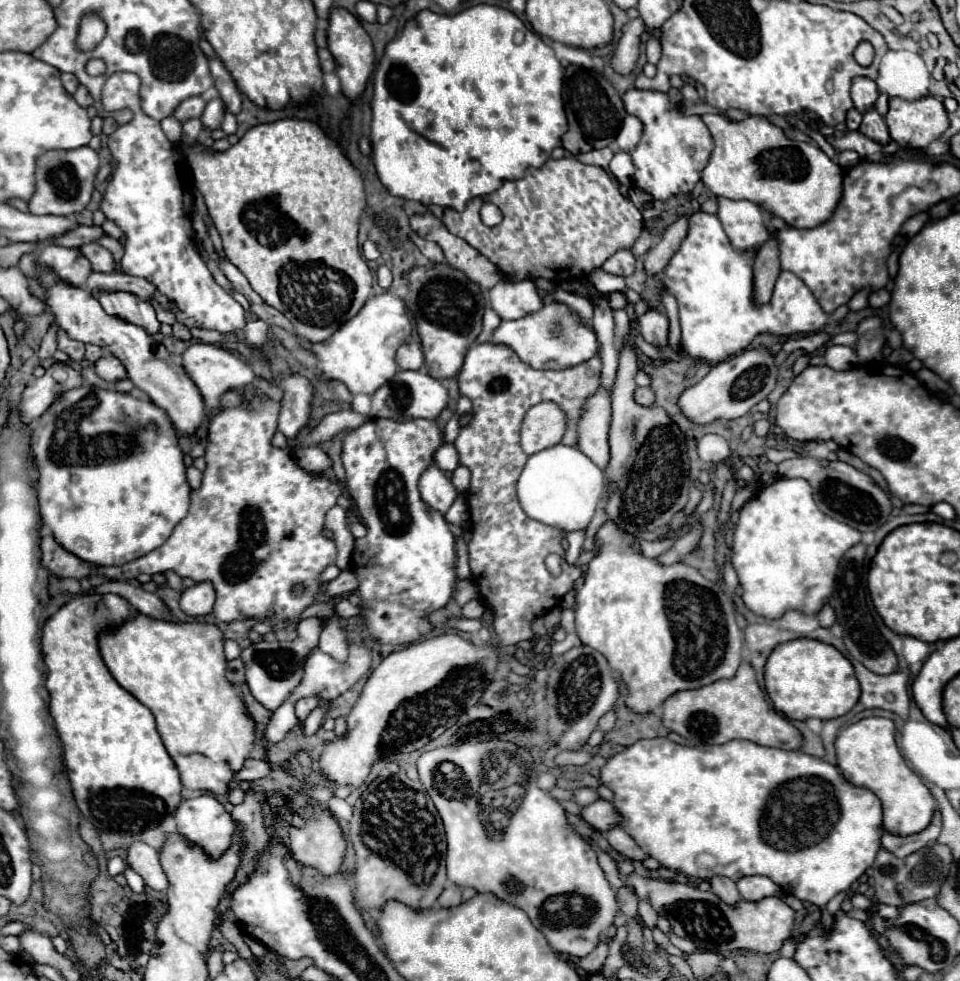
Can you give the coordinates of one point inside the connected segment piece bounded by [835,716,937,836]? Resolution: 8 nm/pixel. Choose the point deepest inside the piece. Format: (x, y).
(867, 756)

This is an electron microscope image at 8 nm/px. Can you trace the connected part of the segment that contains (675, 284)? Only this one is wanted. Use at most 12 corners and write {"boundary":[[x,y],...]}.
{"boundary":[[695,212],[663,272],[681,350],[721,362],[757,334],[813,334],[827,314],[781,272],[753,304],[756,253]]}

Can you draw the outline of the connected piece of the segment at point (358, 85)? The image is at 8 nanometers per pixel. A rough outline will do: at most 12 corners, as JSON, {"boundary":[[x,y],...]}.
{"boundary":[[345,8],[329,16],[327,48],[347,100],[363,94],[375,54]]}

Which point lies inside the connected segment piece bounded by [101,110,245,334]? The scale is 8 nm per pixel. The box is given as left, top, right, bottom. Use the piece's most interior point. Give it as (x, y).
(149, 197)

